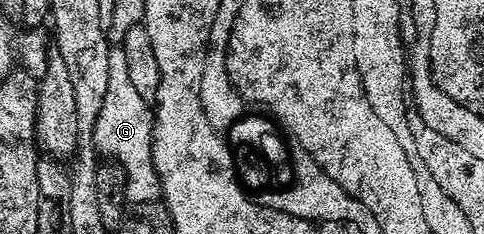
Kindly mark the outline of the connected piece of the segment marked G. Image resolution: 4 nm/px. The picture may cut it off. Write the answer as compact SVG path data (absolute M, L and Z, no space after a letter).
M123 48L110 49L110 84L106 88L106 98L102 100L102 110L98 112L96 121L96 149L105 159L117 162L126 172L126 199L129 203L139 204L162 198L152 155L153 121L153 107L142 100L141 94L130 81L126 52Z

